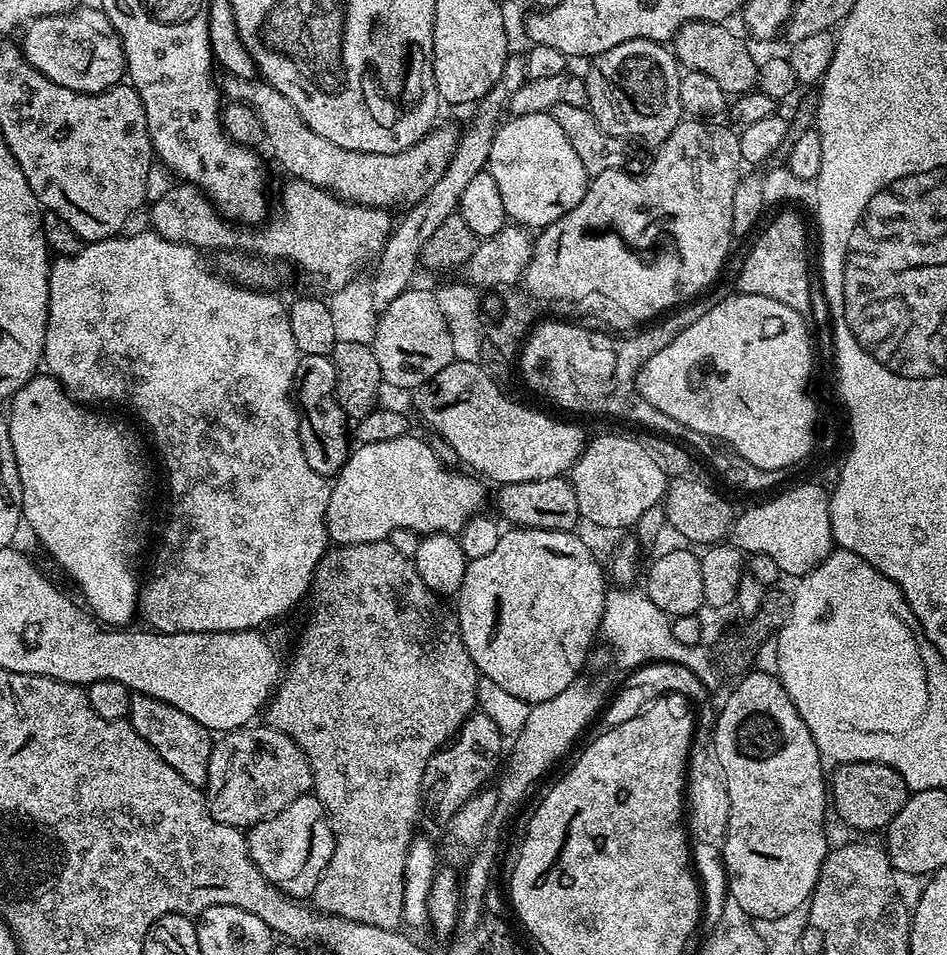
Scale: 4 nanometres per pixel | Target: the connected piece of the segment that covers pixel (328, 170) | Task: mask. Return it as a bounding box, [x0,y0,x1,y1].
[223,75,458,210]

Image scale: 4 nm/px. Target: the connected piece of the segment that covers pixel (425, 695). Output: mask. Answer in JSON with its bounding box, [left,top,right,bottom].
[266,540,482,930]

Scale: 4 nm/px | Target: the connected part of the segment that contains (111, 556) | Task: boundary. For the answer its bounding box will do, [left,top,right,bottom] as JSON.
[6,374,148,626]

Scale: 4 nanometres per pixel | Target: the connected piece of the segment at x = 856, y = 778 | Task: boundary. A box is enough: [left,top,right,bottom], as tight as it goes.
[830,762,910,832]

